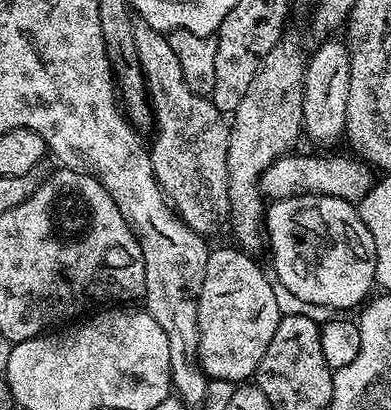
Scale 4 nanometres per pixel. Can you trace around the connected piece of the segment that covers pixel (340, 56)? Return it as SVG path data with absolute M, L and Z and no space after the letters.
M335 37L318 44L315 52L307 59L307 72L303 75L303 130L306 138L315 143L335 143L344 138L347 130L347 101L351 80L351 52L346 42L338 43Z

